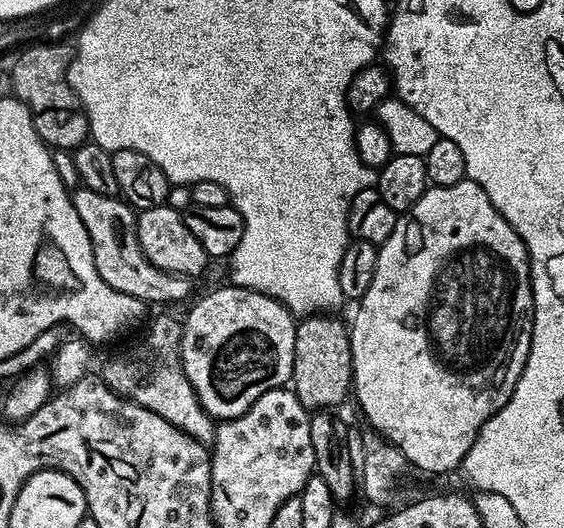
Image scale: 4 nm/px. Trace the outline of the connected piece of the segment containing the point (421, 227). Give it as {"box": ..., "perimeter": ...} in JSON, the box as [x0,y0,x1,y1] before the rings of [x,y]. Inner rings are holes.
{"box":[348,178,534,475],"perimeter":[[[465,178],[462,182],[447,187],[427,186],[420,201],[416,201],[416,205],[412,205],[409,211],[399,214],[396,229],[392,229],[392,237],[388,237],[388,241],[378,247],[372,285],[368,285],[368,293],[357,300],[356,307],[358,312],[354,315],[354,324],[350,323],[348,330],[353,371],[352,395],[353,398],[358,398],[359,409],[366,414],[367,421],[386,438],[383,440],[401,451],[411,468],[419,467],[430,475],[442,475],[445,471],[461,468],[478,431],[512,397],[516,381],[528,361],[534,328],[534,294],[530,284],[530,258],[524,241],[516,233],[516,229],[508,225],[496,205],[488,201],[488,193],[484,193],[478,183]]]}

